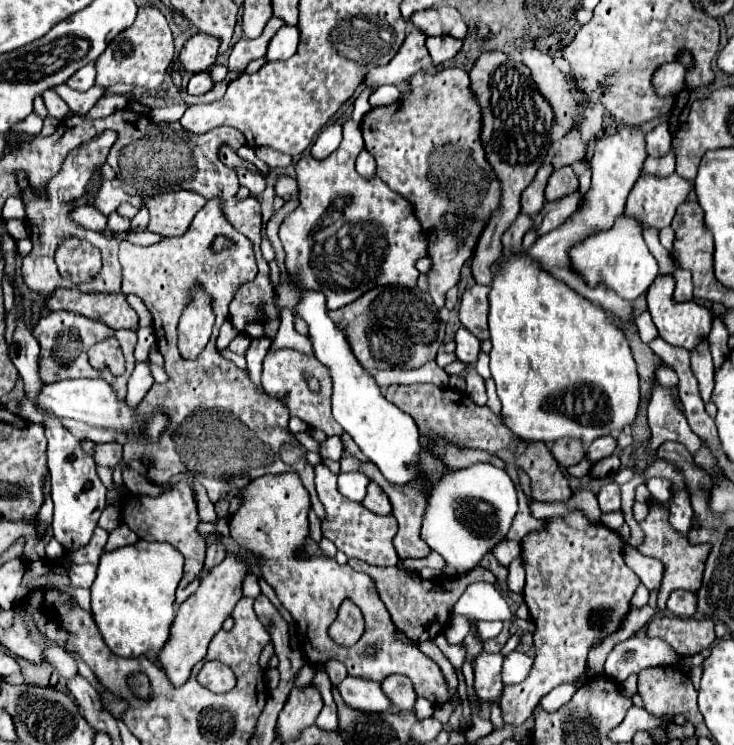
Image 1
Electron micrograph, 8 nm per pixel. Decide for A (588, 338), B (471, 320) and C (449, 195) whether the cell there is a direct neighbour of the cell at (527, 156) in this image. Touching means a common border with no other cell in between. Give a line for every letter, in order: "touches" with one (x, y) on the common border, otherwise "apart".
A: touches (491, 270)
B: touches (482, 284)
C: touches (486, 161)

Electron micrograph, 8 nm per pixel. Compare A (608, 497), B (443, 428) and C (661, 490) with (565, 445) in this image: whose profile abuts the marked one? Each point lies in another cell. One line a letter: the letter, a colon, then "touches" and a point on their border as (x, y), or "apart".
A: apart
B: touches (556, 460)
C: apart

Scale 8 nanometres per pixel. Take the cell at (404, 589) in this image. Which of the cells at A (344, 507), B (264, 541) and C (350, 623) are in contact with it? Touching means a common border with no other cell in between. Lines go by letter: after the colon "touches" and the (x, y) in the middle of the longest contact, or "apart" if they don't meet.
A: touches (362, 561)
B: touches (377, 593)
C: apart

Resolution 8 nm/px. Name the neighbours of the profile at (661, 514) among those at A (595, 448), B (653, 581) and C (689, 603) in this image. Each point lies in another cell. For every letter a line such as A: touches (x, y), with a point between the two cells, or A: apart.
A: apart
B: touches (657, 560)
C: touches (676, 590)

